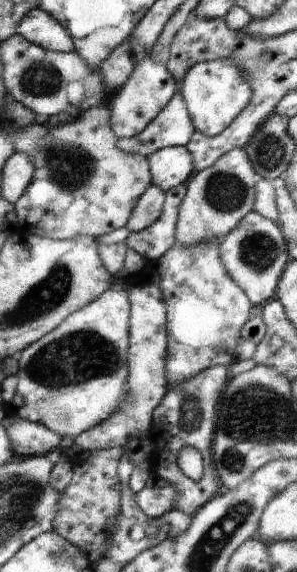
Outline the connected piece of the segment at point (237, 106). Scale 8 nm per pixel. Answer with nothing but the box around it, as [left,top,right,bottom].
[181,59,252,137]

